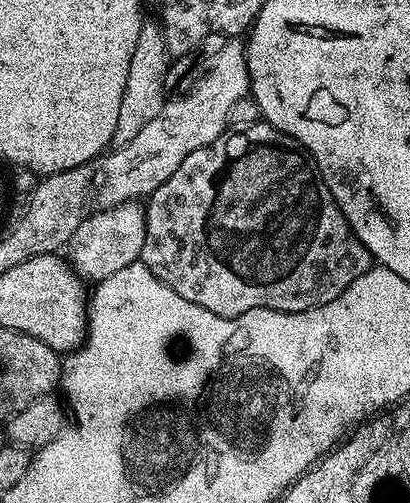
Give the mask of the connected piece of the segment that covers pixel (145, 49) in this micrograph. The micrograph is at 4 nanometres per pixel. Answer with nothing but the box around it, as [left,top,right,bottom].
[113,22,171,147]

